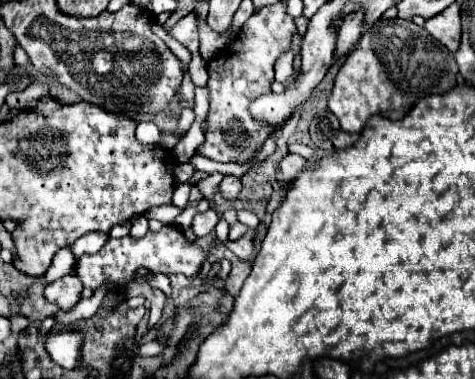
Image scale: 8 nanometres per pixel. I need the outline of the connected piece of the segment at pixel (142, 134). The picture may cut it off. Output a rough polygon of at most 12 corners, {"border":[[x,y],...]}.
{"border":[[152,121],[136,127],[136,139],[146,145],[158,143],[160,129]]}

